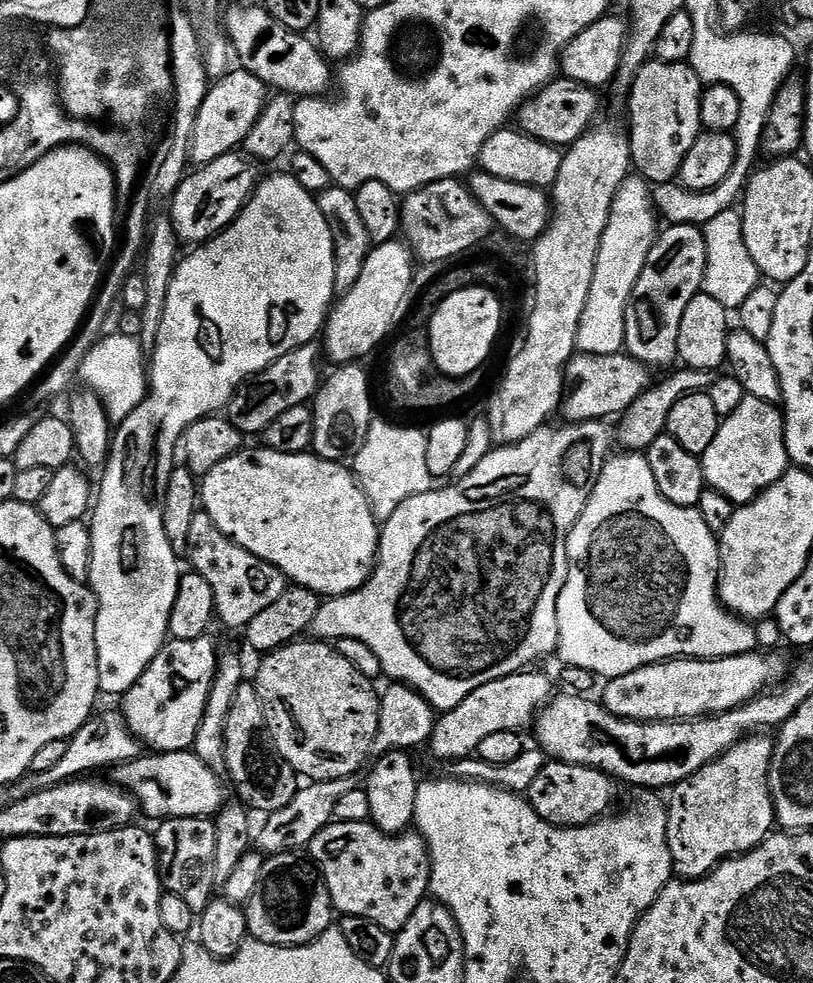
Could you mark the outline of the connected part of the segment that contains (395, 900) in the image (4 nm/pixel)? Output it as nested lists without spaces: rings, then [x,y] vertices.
[[[333,822],[312,840],[310,859],[326,882],[333,909],[341,917],[366,918],[366,922],[393,934],[403,930],[410,914],[430,892],[428,843],[415,830],[388,835],[371,822]]]

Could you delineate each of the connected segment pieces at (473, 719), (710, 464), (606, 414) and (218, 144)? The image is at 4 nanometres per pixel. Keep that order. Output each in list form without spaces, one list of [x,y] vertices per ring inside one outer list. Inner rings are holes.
[[[525,670],[515,672],[506,678],[498,678],[494,682],[486,682],[486,686],[478,686],[478,690],[474,690],[474,694],[470,694],[470,698],[462,698],[462,702],[458,702],[458,706],[454,706],[454,710],[443,713],[437,719],[435,726],[432,728],[432,738],[430,741],[430,749],[440,760],[448,760],[447,762],[455,762],[457,760],[467,760],[478,750],[478,746],[482,746],[482,741],[489,734],[498,734],[502,730],[507,732],[520,732],[524,727],[531,725],[535,721],[538,713],[553,699],[552,684],[537,670]]]
[[[745,396],[738,410],[734,410],[734,414],[721,419],[718,434],[714,434],[714,442],[710,442],[700,465],[704,471],[704,483],[711,491],[725,496],[734,506],[749,504],[758,494],[762,494],[774,482],[780,480],[782,474],[790,467],[784,441],[783,411],[770,402],[762,402],[762,398]]]
[[[585,352],[574,354],[564,367],[566,391],[562,396],[563,419],[570,424],[587,420],[608,420],[623,417],[624,412],[643,396],[650,387],[650,368],[635,357],[616,352],[612,356],[591,356]]]
[[[230,70],[225,76],[219,77],[209,87],[202,110],[198,110],[198,118],[194,122],[194,134],[190,142],[191,163],[196,166],[209,164],[214,162],[214,158],[237,151],[243,145],[246,134],[254,130],[269,96],[266,85],[249,72]]]

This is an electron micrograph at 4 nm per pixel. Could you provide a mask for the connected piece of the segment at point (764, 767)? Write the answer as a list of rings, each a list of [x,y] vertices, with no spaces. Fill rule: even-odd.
[[[768,734],[746,736],[734,746],[730,746],[711,764],[702,766],[690,778],[686,778],[671,789],[672,797],[667,797],[666,800],[668,845],[672,871],[679,879],[701,880],[724,860],[731,860],[733,856],[743,856],[744,853],[757,848],[773,831],[776,811],[772,806],[772,795],[768,789],[773,743],[773,737]]]

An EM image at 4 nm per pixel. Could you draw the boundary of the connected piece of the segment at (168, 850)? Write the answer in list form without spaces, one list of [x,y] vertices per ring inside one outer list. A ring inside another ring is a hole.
[[[178,818],[163,821],[157,828],[160,829],[155,829],[154,839],[163,887],[178,894],[194,914],[204,912],[214,899],[212,887],[218,884],[214,866],[215,823],[208,818]]]

